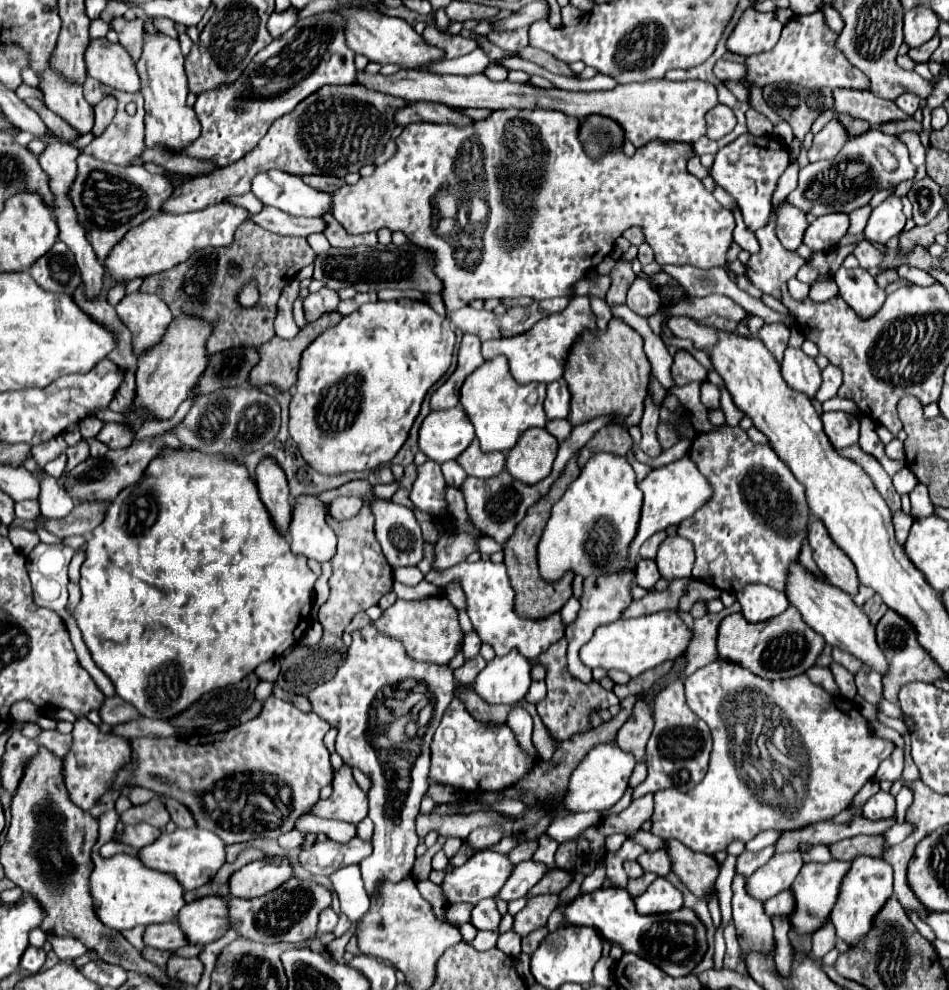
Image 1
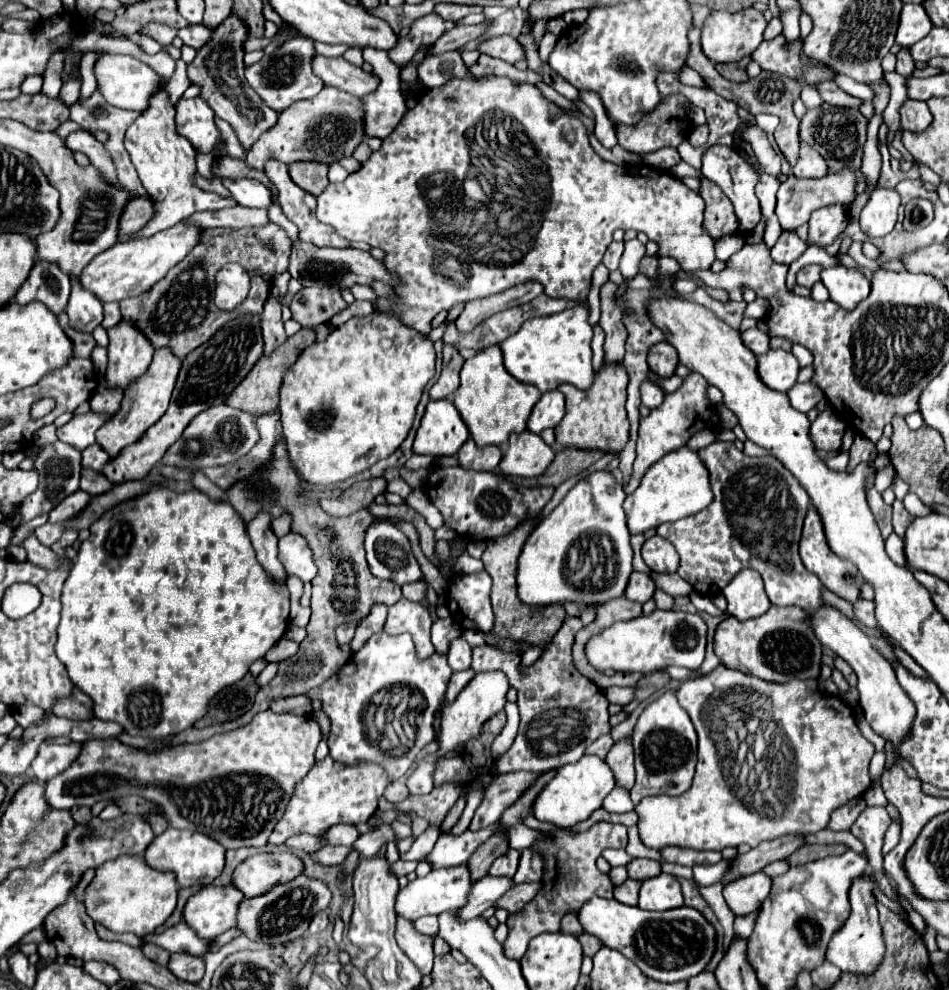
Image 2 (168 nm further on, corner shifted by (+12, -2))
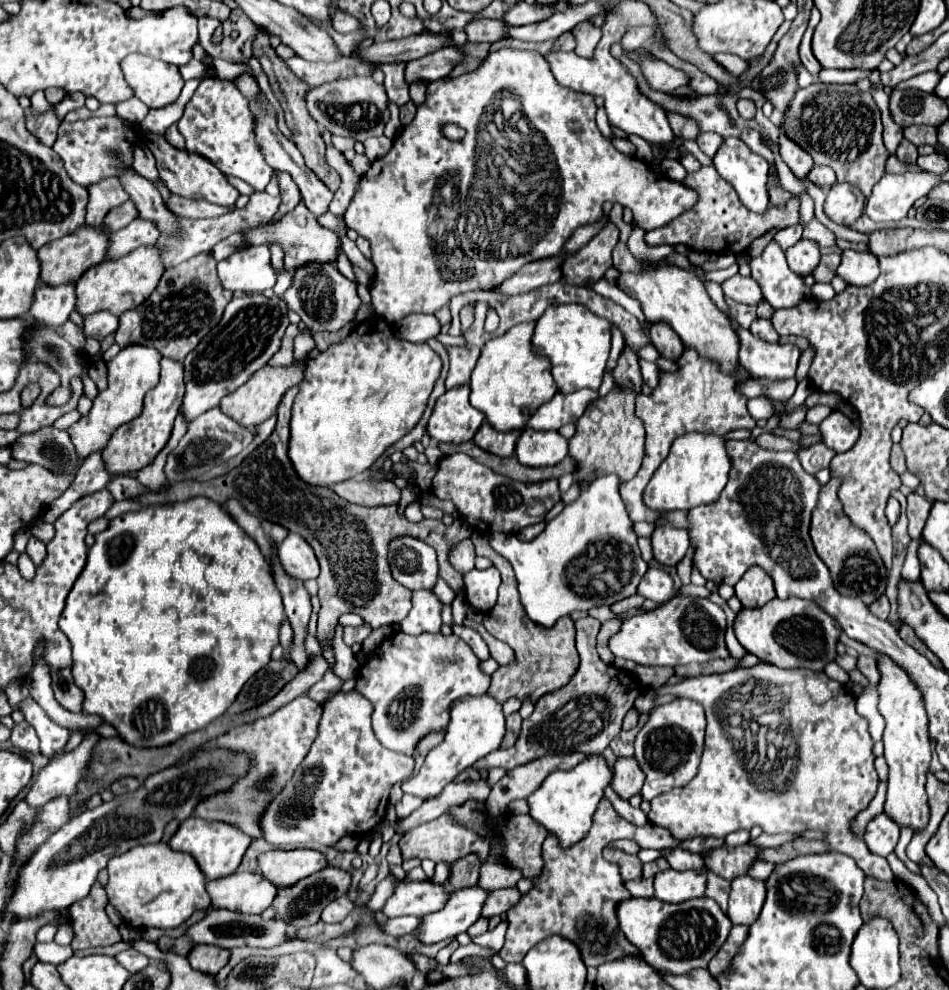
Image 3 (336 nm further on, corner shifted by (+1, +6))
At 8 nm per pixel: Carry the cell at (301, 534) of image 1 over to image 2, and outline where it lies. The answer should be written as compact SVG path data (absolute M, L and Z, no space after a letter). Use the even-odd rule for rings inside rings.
M289 532L279 538L279 562L287 574L299 576L303 582L313 580L317 574L313 550L309 548L305 536L297 532Z

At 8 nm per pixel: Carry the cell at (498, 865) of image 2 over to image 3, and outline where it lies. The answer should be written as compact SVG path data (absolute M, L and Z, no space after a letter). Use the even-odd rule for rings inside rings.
M484 864L480 868L478 888L482 890L498 890L498 888L514 888L522 876L518 872L510 872L510 868L502 868L502 864Z

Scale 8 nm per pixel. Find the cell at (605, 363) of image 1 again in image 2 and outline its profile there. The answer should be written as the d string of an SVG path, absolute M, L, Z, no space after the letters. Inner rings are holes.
M603 362L601 368L595 372L593 386L589 390L573 388L571 384L561 384L559 390L565 396L565 416L555 426L555 438L557 448L575 446L575 448L597 448L605 452L619 452L623 444L627 444L629 436L629 420L625 412L625 400L627 400L627 370L623 362L607 364Z

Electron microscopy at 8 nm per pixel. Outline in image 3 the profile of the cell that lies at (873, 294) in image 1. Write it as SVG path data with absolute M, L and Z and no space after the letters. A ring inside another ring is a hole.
M844 250L838 266L838 276L852 286L872 284L878 278L878 258L868 250Z

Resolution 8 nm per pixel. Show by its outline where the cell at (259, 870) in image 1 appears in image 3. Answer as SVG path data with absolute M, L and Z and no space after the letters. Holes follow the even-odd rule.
M272 850L258 858L260 874L280 888L294 886L298 880L312 876L326 866L326 856L316 850Z

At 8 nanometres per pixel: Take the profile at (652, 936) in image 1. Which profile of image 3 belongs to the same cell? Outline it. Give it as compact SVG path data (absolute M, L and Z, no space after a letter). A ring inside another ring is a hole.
M630 898L618 906L618 920L624 936L662 974L686 974L694 968L706 968L732 928L720 906L710 898L694 898L682 904L668 904L658 898Z

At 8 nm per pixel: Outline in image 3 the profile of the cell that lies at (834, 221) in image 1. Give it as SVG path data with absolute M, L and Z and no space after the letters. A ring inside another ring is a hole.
M834 184L826 196L824 212L842 226L852 226L864 214L866 198L854 184Z

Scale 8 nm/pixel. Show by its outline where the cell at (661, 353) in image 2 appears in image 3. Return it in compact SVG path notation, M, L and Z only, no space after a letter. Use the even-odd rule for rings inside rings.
M654 322L650 326L650 340L656 346L656 350L660 352L660 356L664 356L668 360L676 362L678 356L682 356L682 352L684 352L684 344L682 344L680 336L666 322Z

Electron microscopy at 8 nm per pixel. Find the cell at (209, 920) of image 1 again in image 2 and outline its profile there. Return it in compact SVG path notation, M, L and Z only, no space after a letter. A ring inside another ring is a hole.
M205 886L193 894L183 910L183 920L203 940L213 940L235 926L235 908L243 894L233 886Z

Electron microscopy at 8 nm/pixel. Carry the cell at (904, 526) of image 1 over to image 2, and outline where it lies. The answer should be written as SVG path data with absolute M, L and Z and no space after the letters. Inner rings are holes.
M893 532L893 534L887 538L887 542L885 542L885 550L887 550L887 554L891 556L893 562L905 566L905 556L903 556L903 538L901 538L901 536L897 536L897 534Z

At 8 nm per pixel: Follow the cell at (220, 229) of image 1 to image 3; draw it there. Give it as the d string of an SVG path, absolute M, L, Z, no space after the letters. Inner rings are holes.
M138 248L130 252L130 256L118 258L116 262L102 262L90 268L82 280L76 282L76 312L82 316L90 316L96 312L110 312L114 316L124 314L126 310L138 308L156 288L162 278L164 266L160 262L158 248Z

